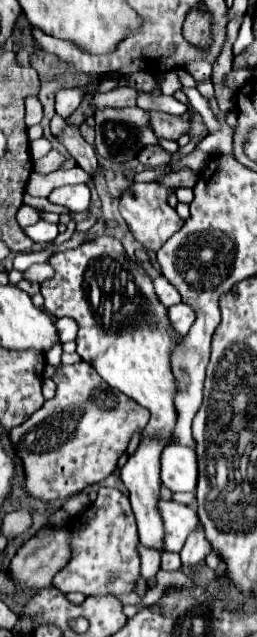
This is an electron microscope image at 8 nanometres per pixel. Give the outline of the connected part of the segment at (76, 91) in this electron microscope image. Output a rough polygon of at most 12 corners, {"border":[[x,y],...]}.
{"border":[[86,86],[60,90],[56,112],[66,120],[80,106]]}

